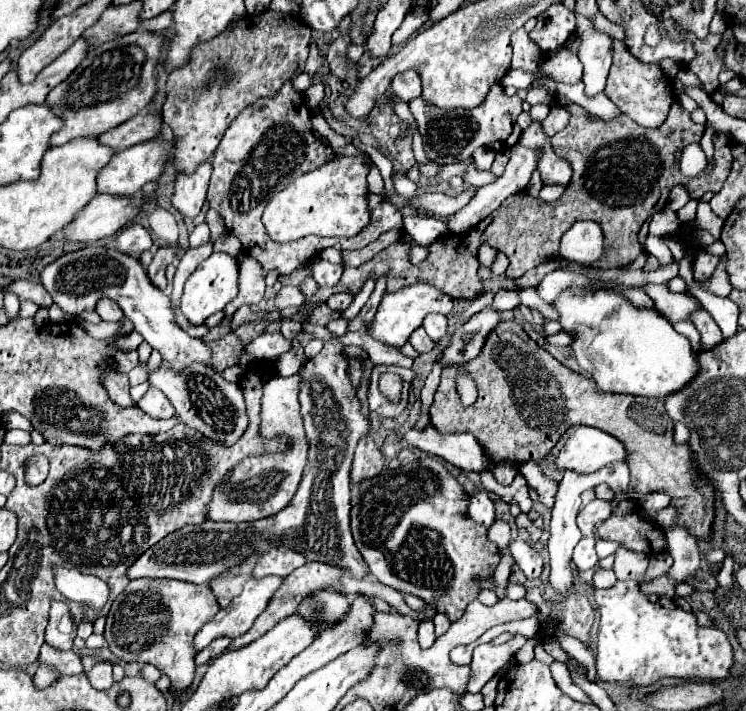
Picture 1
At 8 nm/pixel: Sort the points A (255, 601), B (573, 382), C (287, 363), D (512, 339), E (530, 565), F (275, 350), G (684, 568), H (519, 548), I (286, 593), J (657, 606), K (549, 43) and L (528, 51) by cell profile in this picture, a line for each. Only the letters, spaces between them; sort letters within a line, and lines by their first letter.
A
B D
C
E H
F
G
I
J
K
L

